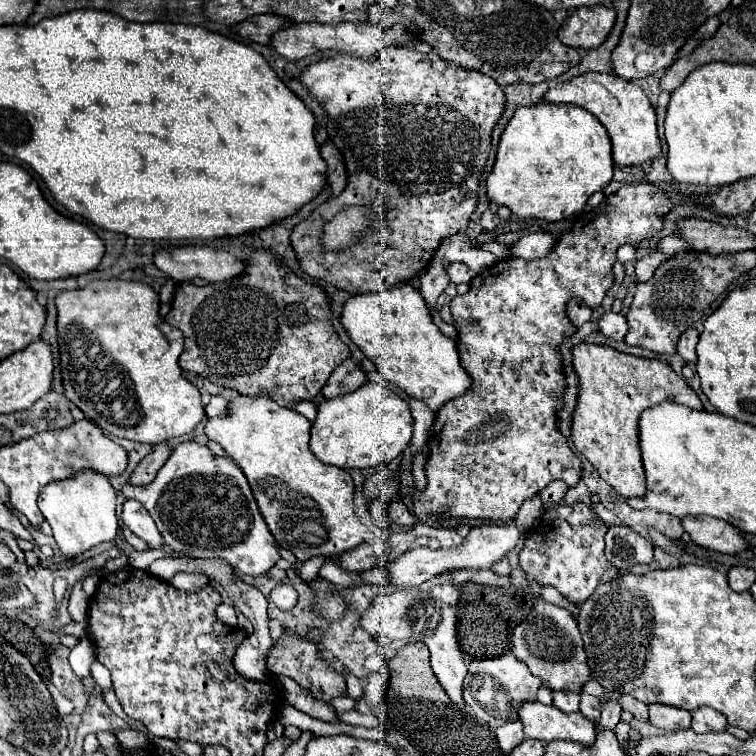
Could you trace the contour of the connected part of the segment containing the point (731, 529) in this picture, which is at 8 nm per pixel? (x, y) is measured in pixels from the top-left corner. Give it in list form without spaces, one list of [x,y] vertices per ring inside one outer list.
[[[687,516],[681,520],[683,528],[689,532],[691,540],[703,548],[711,548],[725,554],[739,554],[743,550],[751,550],[745,534],[737,530],[733,524],[725,520],[715,520],[707,516]]]

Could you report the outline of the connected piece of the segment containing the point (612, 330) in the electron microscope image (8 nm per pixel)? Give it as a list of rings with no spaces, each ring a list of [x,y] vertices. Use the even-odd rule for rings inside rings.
[[[605,312],[599,320],[599,332],[613,340],[623,340],[627,334],[627,320],[623,314]]]

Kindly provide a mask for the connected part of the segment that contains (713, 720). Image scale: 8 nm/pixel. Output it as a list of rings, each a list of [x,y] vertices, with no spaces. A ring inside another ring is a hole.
[[[699,708],[693,712],[693,732],[697,734],[707,734],[707,732],[723,732],[727,730],[727,718],[719,712],[715,712],[713,708]]]

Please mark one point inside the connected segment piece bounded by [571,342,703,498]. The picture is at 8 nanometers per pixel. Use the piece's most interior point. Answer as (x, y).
(614, 387)

